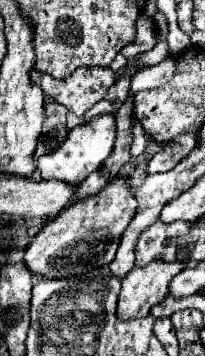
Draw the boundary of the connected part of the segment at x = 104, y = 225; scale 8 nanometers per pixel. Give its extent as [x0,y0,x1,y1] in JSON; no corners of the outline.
[24,177,138,279]

